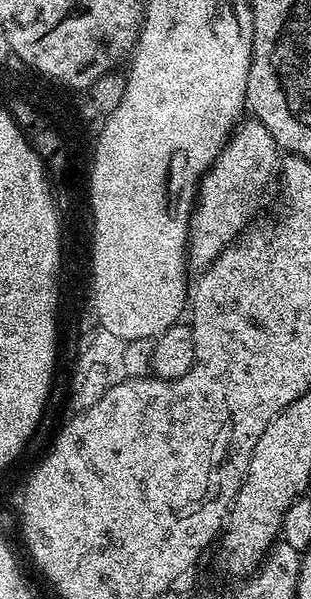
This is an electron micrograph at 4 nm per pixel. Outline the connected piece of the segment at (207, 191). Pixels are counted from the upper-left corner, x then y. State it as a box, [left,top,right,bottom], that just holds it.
[187,118,279,270]

